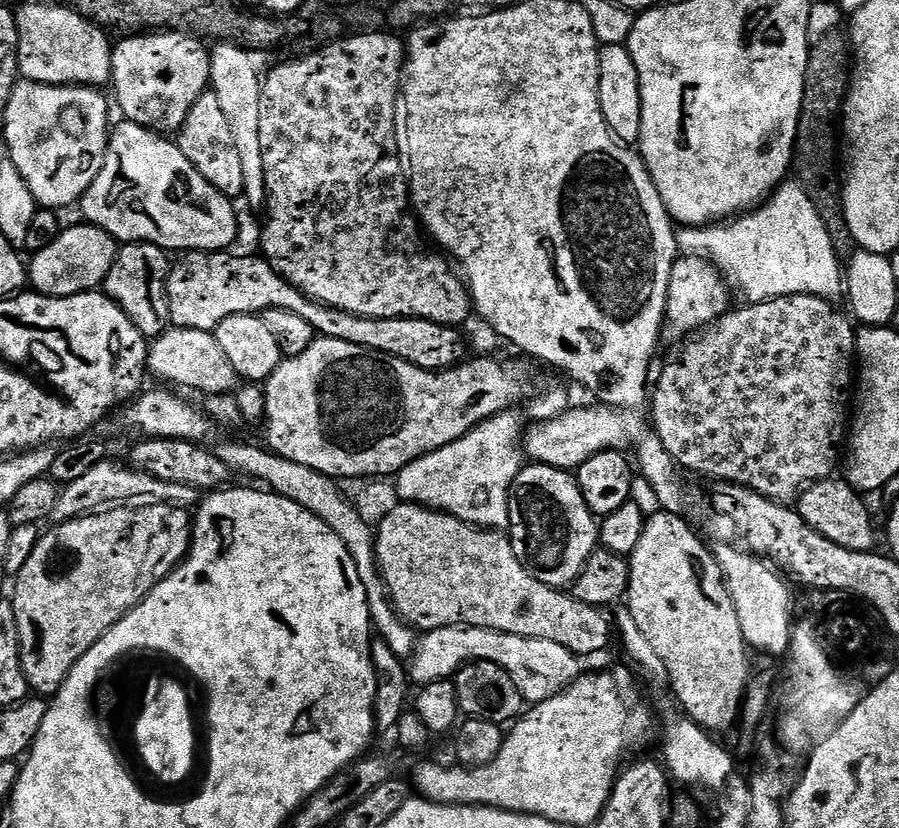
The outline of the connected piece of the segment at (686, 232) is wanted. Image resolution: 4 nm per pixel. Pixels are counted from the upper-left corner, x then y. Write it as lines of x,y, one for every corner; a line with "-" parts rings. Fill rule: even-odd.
798,182
781,184
755,210
737,215
727,222
685,227
679,233
678,244
685,253
711,260
729,285
740,287
748,304
761,304
783,296
817,296
836,302
844,292
844,280
840,277
841,257
836,254
818,210
814,210
814,202
810,202
806,190

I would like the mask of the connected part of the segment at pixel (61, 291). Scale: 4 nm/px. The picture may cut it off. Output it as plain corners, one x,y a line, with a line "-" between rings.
79,222
73,228
65,227
46,250
35,253
26,272
35,291
44,296
77,296
79,292
91,292
103,285
110,266
114,266
118,241
109,232
87,222

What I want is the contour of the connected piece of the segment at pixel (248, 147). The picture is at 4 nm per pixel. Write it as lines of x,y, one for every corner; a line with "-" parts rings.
228,41
215,43
209,51
211,58
210,90
217,95
221,111
229,123
234,146
241,157
244,202
254,210
263,211
267,205
265,166
262,161
259,111
261,109
262,76
258,74
253,55
247,49

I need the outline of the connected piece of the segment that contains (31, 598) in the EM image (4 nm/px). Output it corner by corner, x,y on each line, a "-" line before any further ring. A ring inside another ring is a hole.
160,502
144,503
139,506
112,506
107,510
91,512
88,516
78,516
74,520
62,520
53,523
51,525
53,528
41,535
40,541
36,543
34,550
30,554
30,558
26,558
26,566
22,566
22,570
14,577
16,593
11,593
10,599
14,606
14,614
18,618
22,670
26,674
26,682
29,689
37,697
53,697
62,684
66,682
67,675
70,674
71,668
78,662
78,658
82,658
82,654
86,654
86,650
90,650
90,646
94,646
131,608
138,607
143,602
143,599
150,594
150,590
154,590
154,586
158,586
158,582
162,582
167,578
182,563
184,557
187,556
188,547
192,544
193,517
190,512
187,512
184,508
175,508
172,504
156,504

